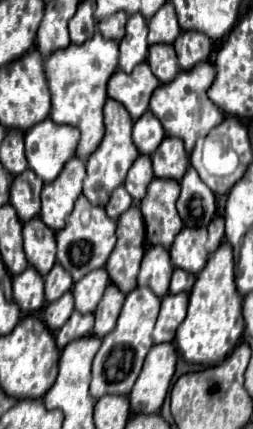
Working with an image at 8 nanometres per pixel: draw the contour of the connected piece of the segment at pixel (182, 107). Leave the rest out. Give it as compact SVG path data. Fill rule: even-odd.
M202 61L200 65L188 71L178 71L178 75L170 83L158 85L156 91L152 93L150 111L156 113L156 117L160 119L166 135L172 135L184 141L184 147L188 153L192 153L200 137L206 137L224 119L224 113L220 113L220 109L216 109L216 105L212 105L212 101L208 101L208 95L206 95L214 77L216 77L216 69L208 61Z

